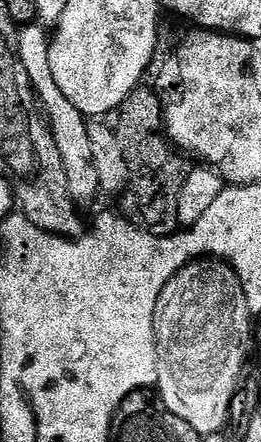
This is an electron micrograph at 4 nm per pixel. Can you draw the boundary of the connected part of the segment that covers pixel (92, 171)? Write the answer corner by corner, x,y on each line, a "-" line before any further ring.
39,23
22,27
16,34
16,49
18,58
24,64
25,71
30,77
30,86
34,89
37,101
40,103
41,109
44,111
44,117
49,125
52,136
56,140
56,149
60,151
60,160
64,164
64,176
68,176
68,192
72,196
75,206
85,208
90,206
100,197
100,181
96,172
94,160
92,158
91,143
88,140
88,118
87,115
80,112
80,108
76,108
76,104
72,104
72,100
68,100
68,96
64,96
64,92
60,92
60,88
56,84
56,79
52,76
52,64
50,54
50,36
47,29

